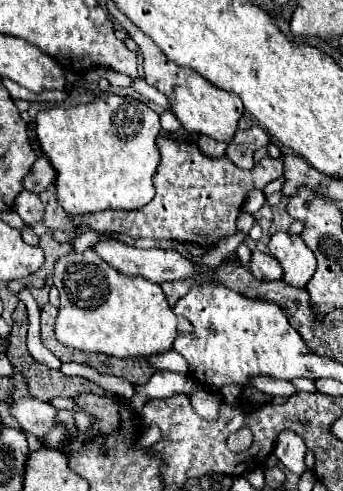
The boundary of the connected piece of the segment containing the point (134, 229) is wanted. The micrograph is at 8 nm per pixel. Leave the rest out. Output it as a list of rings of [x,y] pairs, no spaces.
[[[158,136],[156,146],[162,162],[154,174],[156,196],[140,210],[106,210],[96,214],[70,216],[74,226],[86,226],[98,234],[124,234],[130,238],[154,238],[190,242],[202,248],[212,248],[220,238],[236,232],[236,218],[252,188],[264,188],[268,182],[282,176],[282,162],[264,158],[252,172],[236,168],[226,156],[208,158],[196,144],[176,142],[166,136]]]

